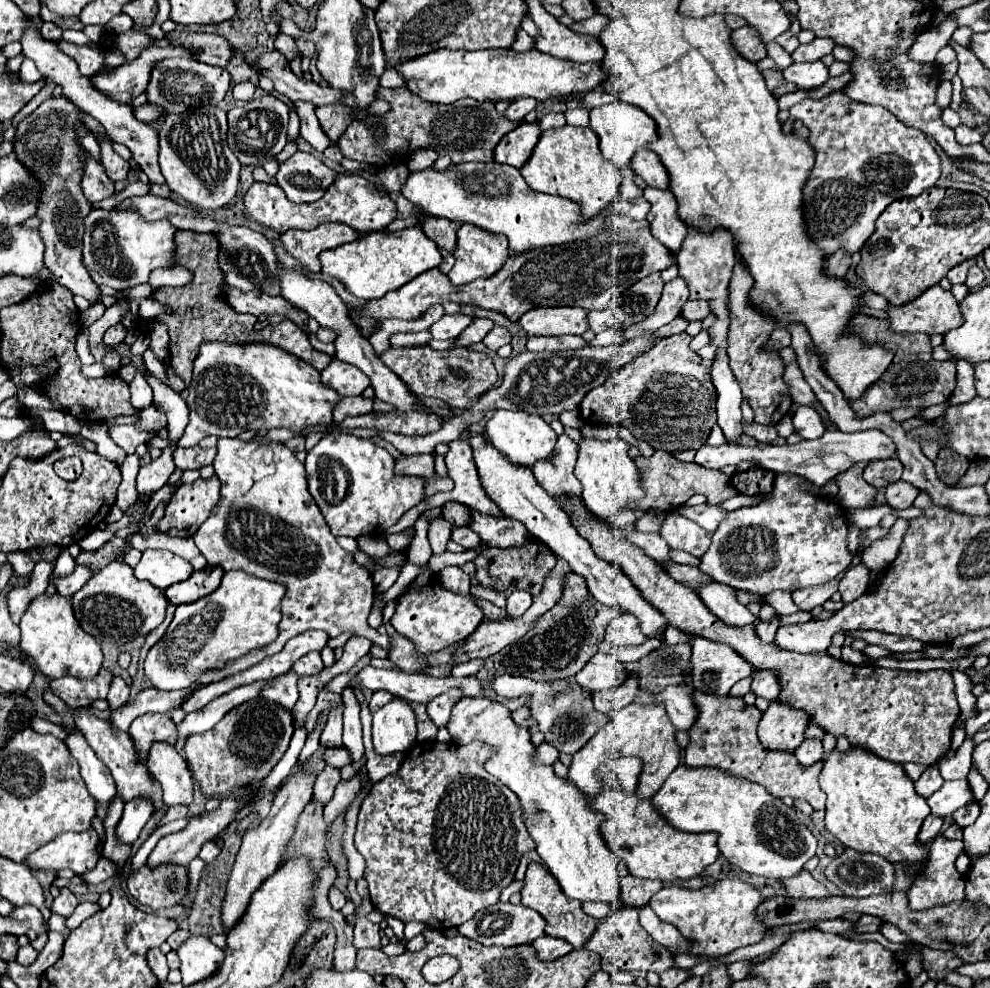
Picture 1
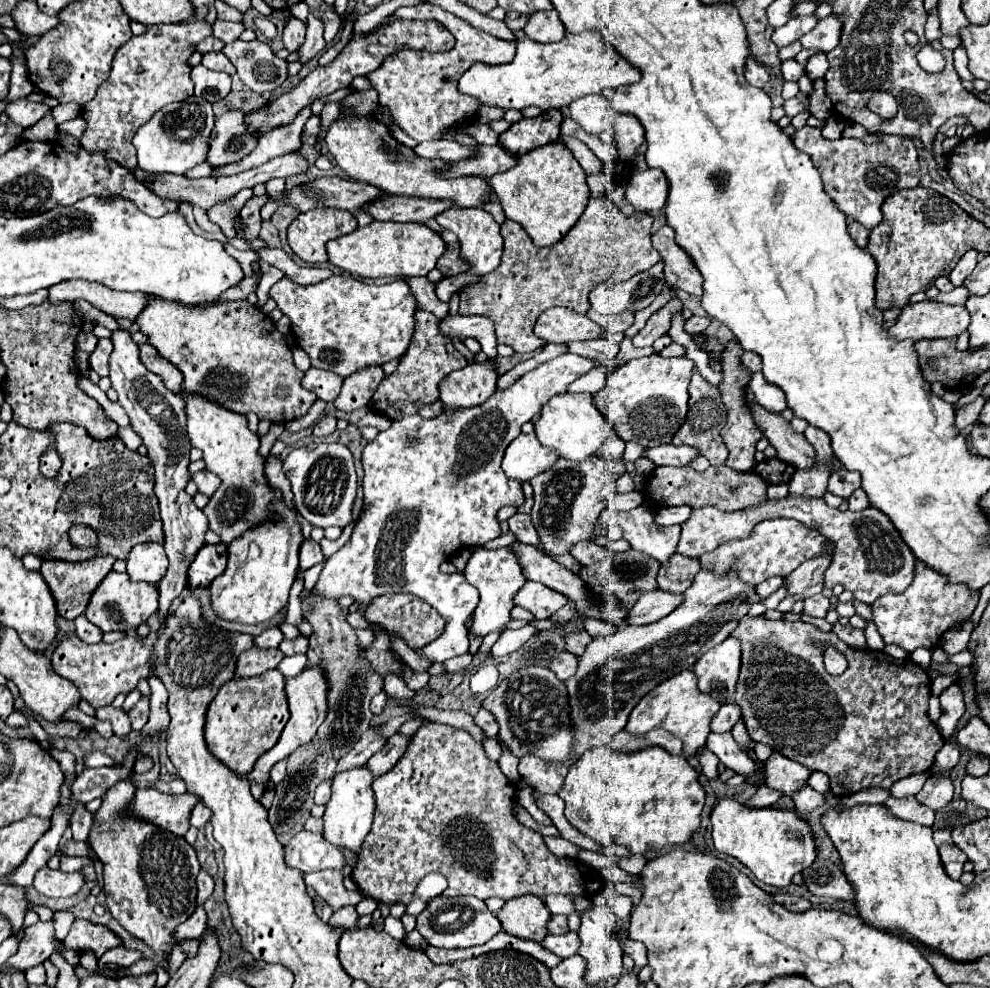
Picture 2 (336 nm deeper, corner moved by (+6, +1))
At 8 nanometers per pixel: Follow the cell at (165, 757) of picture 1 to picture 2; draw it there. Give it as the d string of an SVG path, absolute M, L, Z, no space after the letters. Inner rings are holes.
M199 803L195 809L193 809L193 813L191 813L191 825L193 827L205 827L205 823L211 819L211 809L205 805L205 803Z

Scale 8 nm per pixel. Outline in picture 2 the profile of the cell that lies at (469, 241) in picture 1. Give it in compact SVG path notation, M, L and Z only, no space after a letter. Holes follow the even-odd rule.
M451 207L443 213L439 213L437 217L437 223L449 231L453 231L459 241L461 241L461 257L465 261L471 263L471 271L477 273L477 275L487 275L491 273L493 269L497 269L499 261L501 261L501 253L503 253L503 241L501 241L501 235L499 235L499 225L493 221L493 217L483 211L483 209L461 209L461 207Z

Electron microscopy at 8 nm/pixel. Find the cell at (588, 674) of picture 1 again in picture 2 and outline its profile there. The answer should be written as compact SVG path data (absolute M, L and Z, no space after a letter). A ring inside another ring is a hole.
M563 651L563 653L559 653L559 655L549 663L549 669L551 669L561 681L567 681L567 679L575 673L577 661L579 661L579 657L575 657L573 653Z

